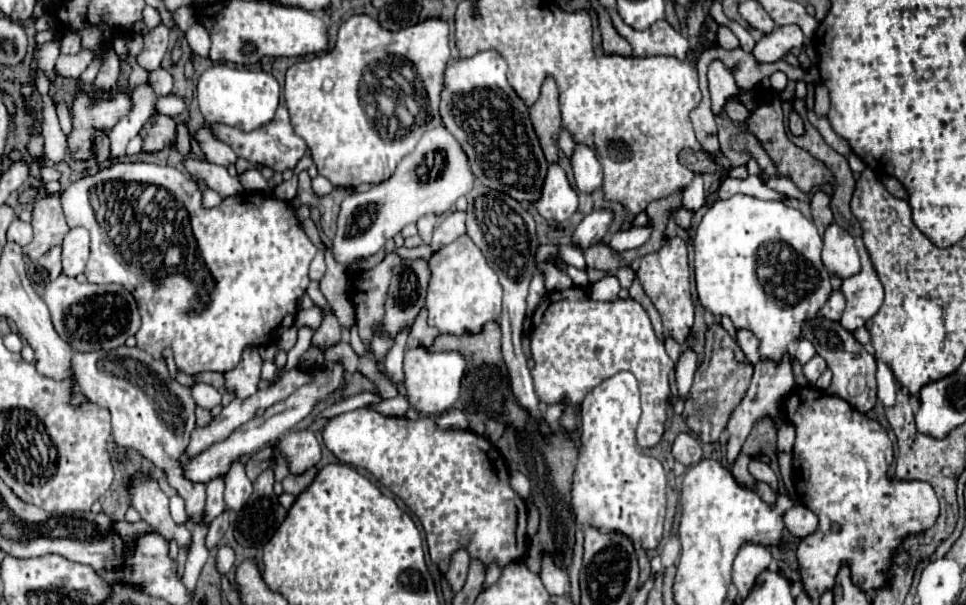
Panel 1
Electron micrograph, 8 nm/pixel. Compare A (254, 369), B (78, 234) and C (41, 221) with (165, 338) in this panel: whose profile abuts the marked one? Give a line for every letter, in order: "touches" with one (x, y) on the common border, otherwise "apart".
A: touches (240, 358)
B: touches (89, 243)
C: touches (63, 212)

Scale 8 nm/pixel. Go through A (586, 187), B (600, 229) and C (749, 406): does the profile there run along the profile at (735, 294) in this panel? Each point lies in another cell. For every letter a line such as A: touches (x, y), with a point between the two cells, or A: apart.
A: apart
B: apart
C: touches (780, 357)

